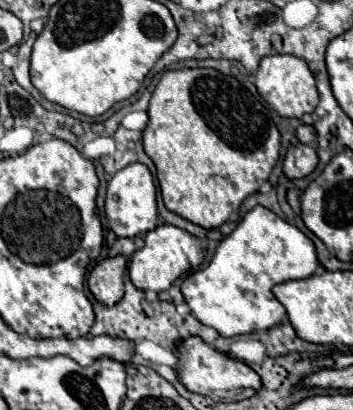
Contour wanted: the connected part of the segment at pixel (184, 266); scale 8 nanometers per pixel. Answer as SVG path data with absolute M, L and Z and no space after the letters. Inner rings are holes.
M162 224L154 230L150 230L146 234L144 248L140 248L132 254L132 260L128 264L128 274L136 288L162 292L162 290L168 290L182 274L198 268L202 258L204 258L204 254L202 254L202 248L198 246L196 236L192 236L190 232L186 232L182 228Z

